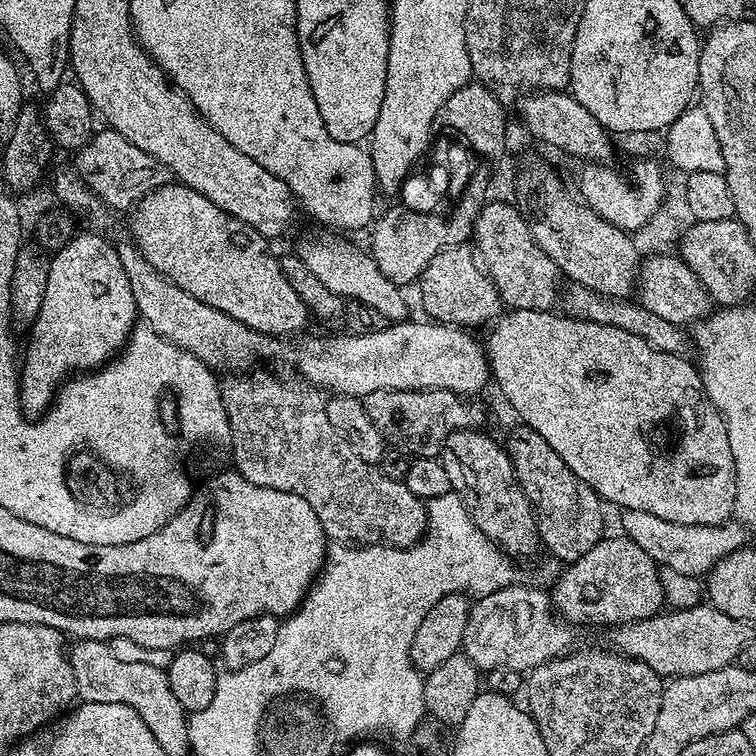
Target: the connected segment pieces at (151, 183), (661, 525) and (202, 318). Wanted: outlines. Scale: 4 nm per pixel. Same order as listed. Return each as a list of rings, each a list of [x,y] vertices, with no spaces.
[[[111,130],[97,131],[86,147],[75,153],[76,164],[74,170],[100,196],[100,201],[109,209],[125,208],[131,210],[136,203],[155,188],[169,183],[170,173],[160,165],[146,150],[138,150],[134,142],[126,142],[122,134]]]
[[[623,509],[619,513],[623,535],[630,537],[660,568],[676,570],[681,574],[699,578],[707,577],[712,567],[726,558],[734,550],[745,547],[750,537],[744,531],[743,524],[729,522],[718,526],[682,526],[682,522],[666,522],[654,514],[646,514],[644,510]]]
[[[131,242],[117,243],[116,253],[118,258],[122,258],[122,270],[126,270],[126,279],[130,281],[130,290],[134,294],[139,319],[149,328],[153,328],[160,337],[166,338],[174,346],[186,350],[191,356],[198,358],[200,363],[207,364],[209,369],[220,370],[220,367],[225,364],[228,368],[232,367],[232,370],[246,370],[253,365],[250,363],[255,360],[256,356],[279,354],[281,341],[277,337],[264,336],[260,332],[250,330],[250,326],[206,306],[206,302],[198,302],[198,298],[190,298],[190,294],[186,294],[186,290],[182,290],[182,286],[174,286],[174,282],[170,282],[170,278],[166,278],[161,272],[154,270],[154,266],[150,266],[150,262],[146,262],[146,258],[137,250],[135,244]]]

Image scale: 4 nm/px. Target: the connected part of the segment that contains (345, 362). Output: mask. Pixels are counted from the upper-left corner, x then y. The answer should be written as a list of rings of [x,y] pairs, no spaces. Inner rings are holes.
[[[392,322],[374,334],[305,335],[292,352],[295,375],[313,388],[337,396],[370,395],[374,390],[429,392],[450,390],[461,398],[476,398],[490,384],[488,353],[471,331],[454,324]]]

